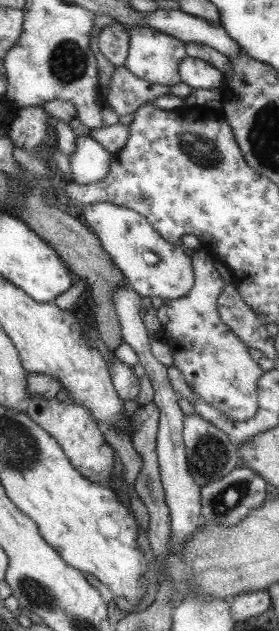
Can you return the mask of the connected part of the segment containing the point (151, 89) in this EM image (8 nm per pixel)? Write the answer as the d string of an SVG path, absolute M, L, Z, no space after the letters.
M122 65L116 67L112 73L104 102L110 105L117 115L124 116L133 114L155 98L170 94L169 90L170 86L152 84L134 76Z

